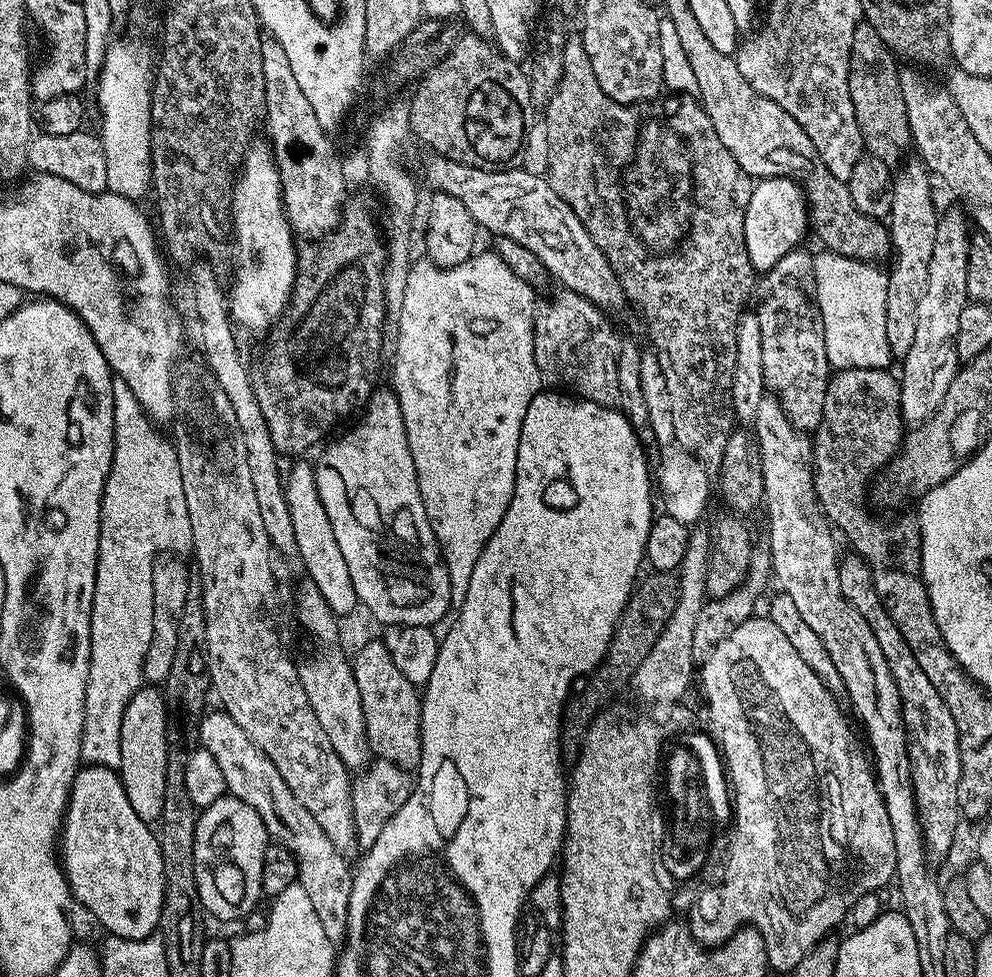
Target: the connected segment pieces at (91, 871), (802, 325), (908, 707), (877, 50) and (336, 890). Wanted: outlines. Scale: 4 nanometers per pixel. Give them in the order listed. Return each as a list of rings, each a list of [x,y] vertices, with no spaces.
[[[90,764],[77,772],[72,793],[68,795],[68,808],[64,811],[58,854],[75,903],[80,903],[105,928],[105,933],[122,939],[140,940],[159,929],[164,897],[162,850],[149,821],[134,814],[134,806],[130,806],[130,798],[126,798],[117,769]]]
[[[797,248],[783,255],[771,270],[765,273],[764,296],[756,309],[762,339],[765,389],[779,400],[785,413],[794,416],[796,428],[803,432],[815,431],[821,424],[822,408],[825,405],[826,390],[832,373],[831,364],[826,356],[825,326],[822,325],[821,310],[817,306],[813,262],[813,255],[809,255],[804,248]]]
[[[849,555],[839,557],[838,586],[842,586],[842,598],[846,598],[846,602],[850,602],[850,606],[862,614],[862,618],[866,618],[870,630],[874,630],[874,638],[878,638],[878,646],[882,646],[882,654],[886,654],[886,666],[890,666],[890,674],[898,686],[902,702],[912,785],[916,808],[920,811],[920,826],[924,830],[924,847],[931,859],[933,856],[943,861],[950,846],[957,843],[956,827],[962,824],[958,806],[958,778],[962,774],[958,726],[954,726],[954,717],[950,710],[946,710],[942,694],[934,690],[934,682],[926,678],[910,646],[906,646],[906,638],[902,638],[898,626],[894,626],[890,614],[884,609],[884,600],[878,598],[878,590],[874,590],[872,569],[861,556]]]
[[[865,22],[857,24],[854,30],[848,81],[850,102],[854,102],[854,114],[858,118],[858,130],[862,134],[864,152],[889,166],[899,165],[905,159],[904,151],[907,148],[909,151],[913,142],[906,102],[902,102],[898,60],[881,35]]]
[[[223,710],[209,711],[200,719],[198,729],[199,747],[210,750],[218,770],[222,770],[222,778],[226,782],[228,792],[236,796],[246,806],[250,806],[262,818],[269,837],[280,844],[296,859],[296,878],[306,890],[314,911],[318,914],[318,922],[322,922],[322,930],[326,930],[326,938],[330,938],[333,946],[339,945],[344,938],[348,925],[350,908],[350,890],[352,889],[353,873],[350,871],[343,853],[326,838],[322,826],[314,822],[314,814],[294,798],[290,786],[278,774],[274,762],[254,746],[254,742]]]

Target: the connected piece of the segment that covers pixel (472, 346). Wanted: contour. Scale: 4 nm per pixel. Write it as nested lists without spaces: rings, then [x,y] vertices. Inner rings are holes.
[[[477,251],[469,260],[453,268],[440,268],[427,258],[418,260],[408,269],[406,290],[402,294],[402,306],[398,313],[400,325],[396,328],[396,361],[392,364],[390,388],[396,393],[398,406],[402,410],[402,422],[406,426],[406,442],[410,446],[410,458],[414,458],[418,490],[426,506],[426,518],[434,530],[437,544],[440,545],[440,555],[444,557],[444,565],[450,574],[453,605],[458,606],[466,598],[466,590],[470,586],[470,574],[474,574],[474,562],[478,562],[482,550],[488,545],[488,539],[494,534],[494,530],[498,530],[512,501],[522,418],[526,418],[526,409],[542,390],[542,375],[534,358],[533,317],[537,304],[536,296],[532,293],[535,292],[533,285],[518,278],[518,274],[514,274],[510,266],[506,266],[506,262],[502,262],[502,258],[495,251]]]

